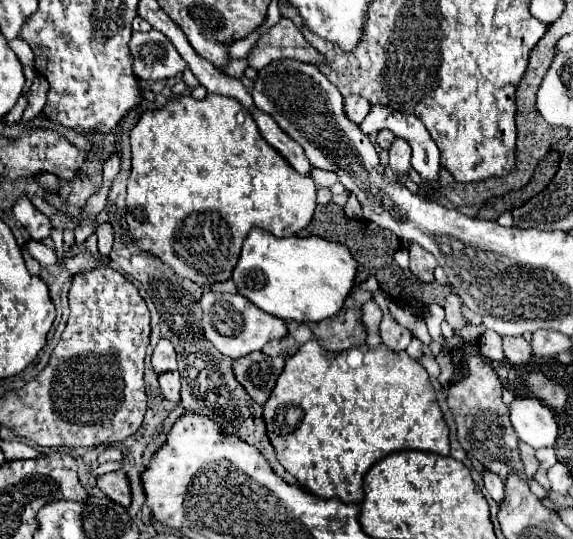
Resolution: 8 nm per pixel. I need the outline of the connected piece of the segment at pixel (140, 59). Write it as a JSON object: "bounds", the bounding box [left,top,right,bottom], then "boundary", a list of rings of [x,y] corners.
{"bounds":[130,31,186,79],"boundary":[[[160,31],[132,33],[130,55],[134,59],[134,73],[140,79],[166,79],[186,69],[186,61],[178,55],[174,45]]]}

